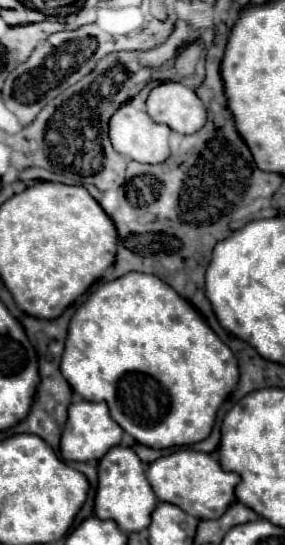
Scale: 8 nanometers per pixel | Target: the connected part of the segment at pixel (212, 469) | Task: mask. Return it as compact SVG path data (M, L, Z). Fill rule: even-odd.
M181 449L171 455L159 457L147 469L147 479L157 495L157 499L167 501L183 509L197 519L215 519L225 513L225 509L235 501L235 485L239 483L237 473L227 473L221 469L219 461L201 451Z

